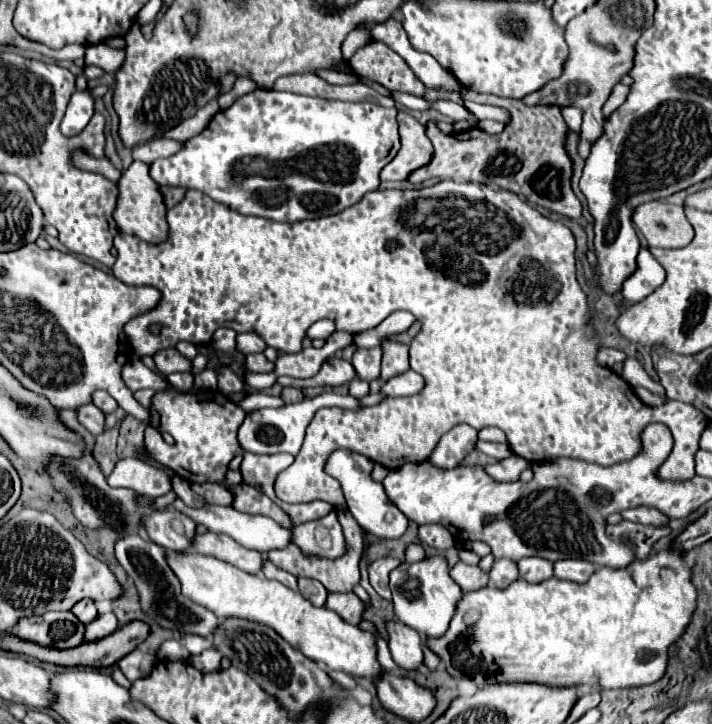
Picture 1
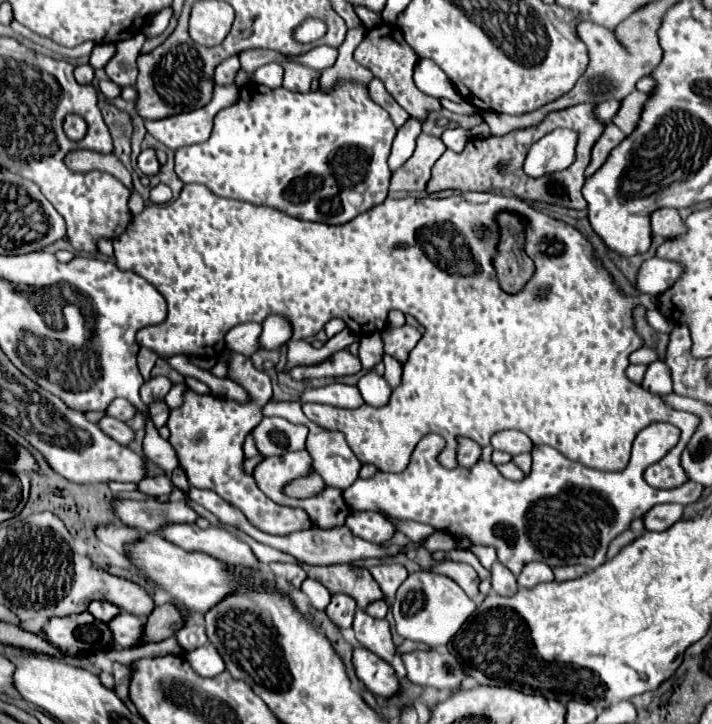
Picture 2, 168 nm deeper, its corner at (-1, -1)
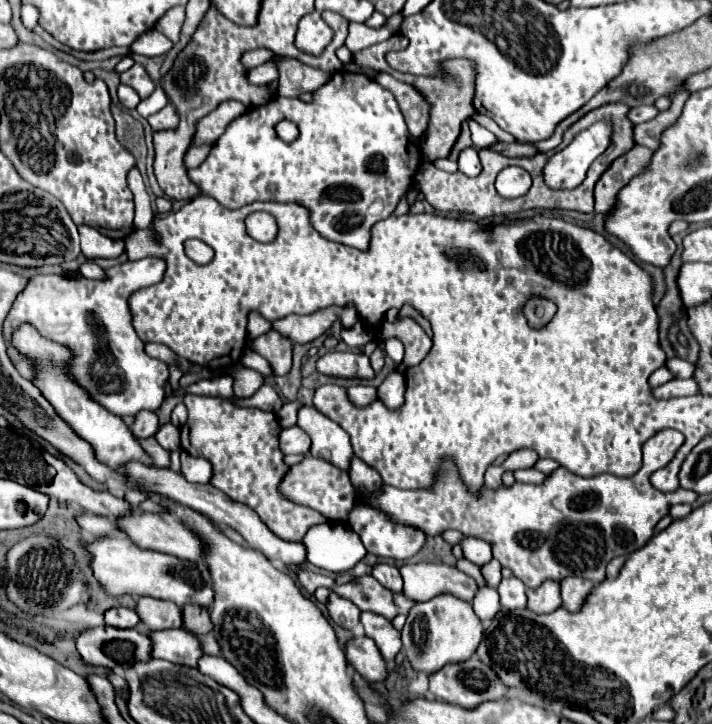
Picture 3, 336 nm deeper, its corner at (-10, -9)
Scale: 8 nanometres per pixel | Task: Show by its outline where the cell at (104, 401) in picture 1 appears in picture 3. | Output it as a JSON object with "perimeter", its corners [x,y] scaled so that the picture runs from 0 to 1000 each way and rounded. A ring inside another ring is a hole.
{"perimeter":[[[197,566],[191,575],[188,575],[188,586],[183,588],[185,599],[194,602],[194,605],[208,605],[208,602],[216,602],[219,594],[222,594],[222,575],[211,566]]]}

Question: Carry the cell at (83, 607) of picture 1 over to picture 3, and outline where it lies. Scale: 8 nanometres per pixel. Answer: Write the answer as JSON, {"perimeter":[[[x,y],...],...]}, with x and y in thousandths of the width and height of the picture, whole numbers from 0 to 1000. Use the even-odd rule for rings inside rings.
{"perimeter":[[[154,840],[149,843],[149,862],[160,867],[188,867],[197,862],[197,854],[183,840]]]}

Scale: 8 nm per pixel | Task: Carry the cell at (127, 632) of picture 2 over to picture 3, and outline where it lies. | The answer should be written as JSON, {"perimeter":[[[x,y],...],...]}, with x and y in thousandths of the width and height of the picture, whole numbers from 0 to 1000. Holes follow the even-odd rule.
{"perimeter":[[[258,867],[250,870],[202,870],[213,887],[213,909],[239,912],[244,917],[275,920],[281,901],[278,878],[267,876]]]}

